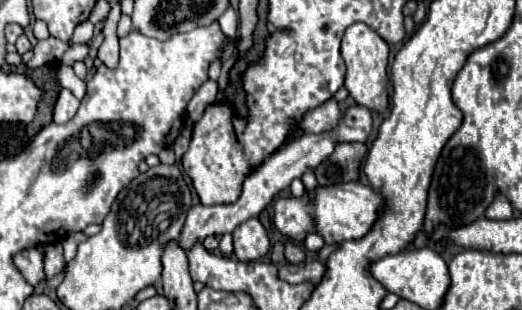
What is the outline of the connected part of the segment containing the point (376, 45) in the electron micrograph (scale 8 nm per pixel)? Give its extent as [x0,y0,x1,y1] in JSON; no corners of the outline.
[342,23,388,111]

